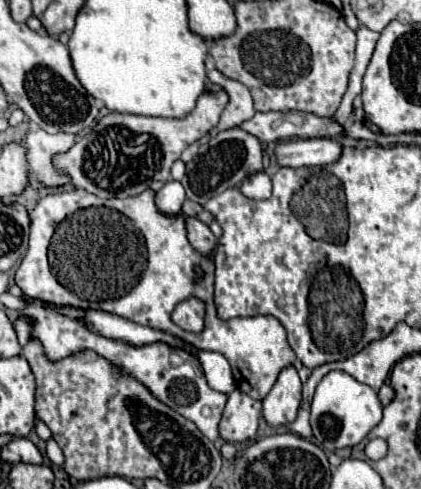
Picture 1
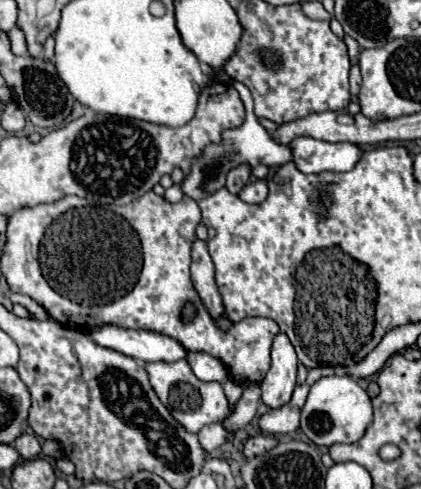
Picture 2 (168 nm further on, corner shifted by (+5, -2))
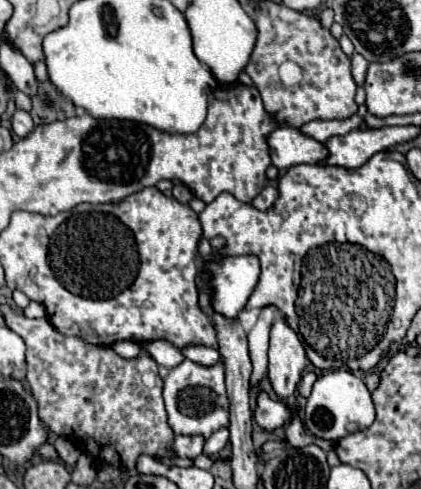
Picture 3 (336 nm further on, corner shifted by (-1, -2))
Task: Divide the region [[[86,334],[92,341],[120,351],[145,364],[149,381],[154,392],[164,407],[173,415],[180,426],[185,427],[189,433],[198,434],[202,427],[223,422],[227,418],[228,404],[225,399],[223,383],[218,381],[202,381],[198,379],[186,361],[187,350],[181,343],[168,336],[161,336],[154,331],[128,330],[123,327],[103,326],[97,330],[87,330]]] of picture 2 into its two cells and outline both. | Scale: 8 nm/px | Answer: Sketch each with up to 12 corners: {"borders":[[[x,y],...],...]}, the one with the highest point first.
{"borders":[[[103,326],[86,334],[143,364],[187,356],[154,331]],[[186,358],[146,363],[158,399],[189,433],[223,422],[223,383]]]}

